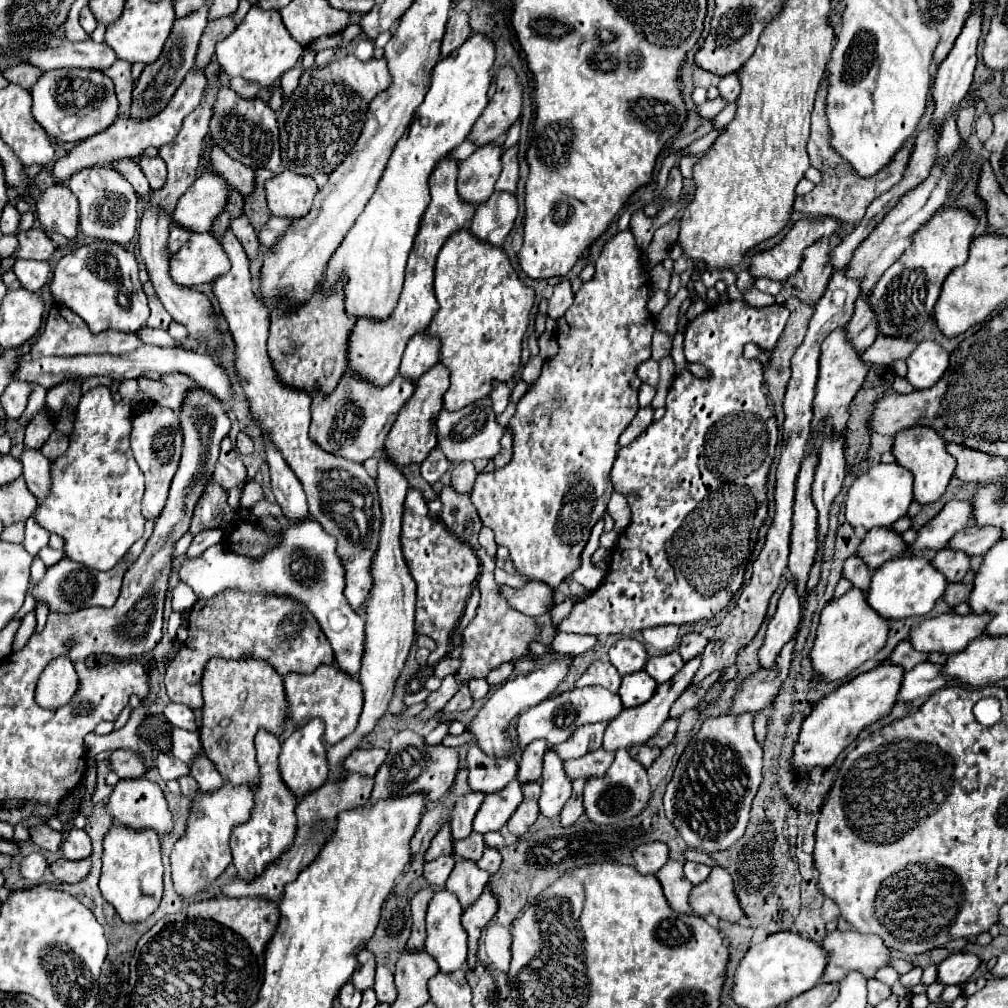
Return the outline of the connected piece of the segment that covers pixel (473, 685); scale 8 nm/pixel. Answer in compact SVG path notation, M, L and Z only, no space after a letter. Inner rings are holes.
M481 677L481 679L471 679L469 681L469 689L471 689L471 695L473 695L473 699L481 699L481 697L485 697L487 693L489 693L489 683Z

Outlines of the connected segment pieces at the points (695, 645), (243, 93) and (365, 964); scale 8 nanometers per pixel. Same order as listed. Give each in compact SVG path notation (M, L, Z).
M687 633L681 637L681 645L679 645L679 655L689 661L693 657L697 657L699 653L703 653L703 649L707 647L709 639L705 639L701 633Z
M235 77L235 79L231 79L231 89L239 95L239 97L255 97L257 95L257 91L261 89L257 83L251 83L251 81L245 81L245 79L241 79L241 77Z
M363 949L357 955L357 961L359 961L359 965L357 965L351 981L359 991L365 991L365 989L373 987L373 981L375 981L375 977L373 977L373 973L375 973L375 957L371 955L371 951Z

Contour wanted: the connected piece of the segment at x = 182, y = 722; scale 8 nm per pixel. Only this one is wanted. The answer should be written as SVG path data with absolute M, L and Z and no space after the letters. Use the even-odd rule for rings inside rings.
M169 703L165 709L163 709L163 715L167 717L167 721L175 727L183 727L187 731L197 731L197 723L195 723L195 715L193 711L187 707L187 705L175 705L175 703Z

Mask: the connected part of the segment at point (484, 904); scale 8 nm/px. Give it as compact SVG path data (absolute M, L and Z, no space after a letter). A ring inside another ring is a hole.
M487 883L485 893L479 895L479 899L473 903L473 907L467 907L463 913L463 927L469 935L469 961L467 961L469 965L473 965L477 961L477 957L475 957L477 939L479 939L483 927L493 919L495 913L497 913L497 897Z

